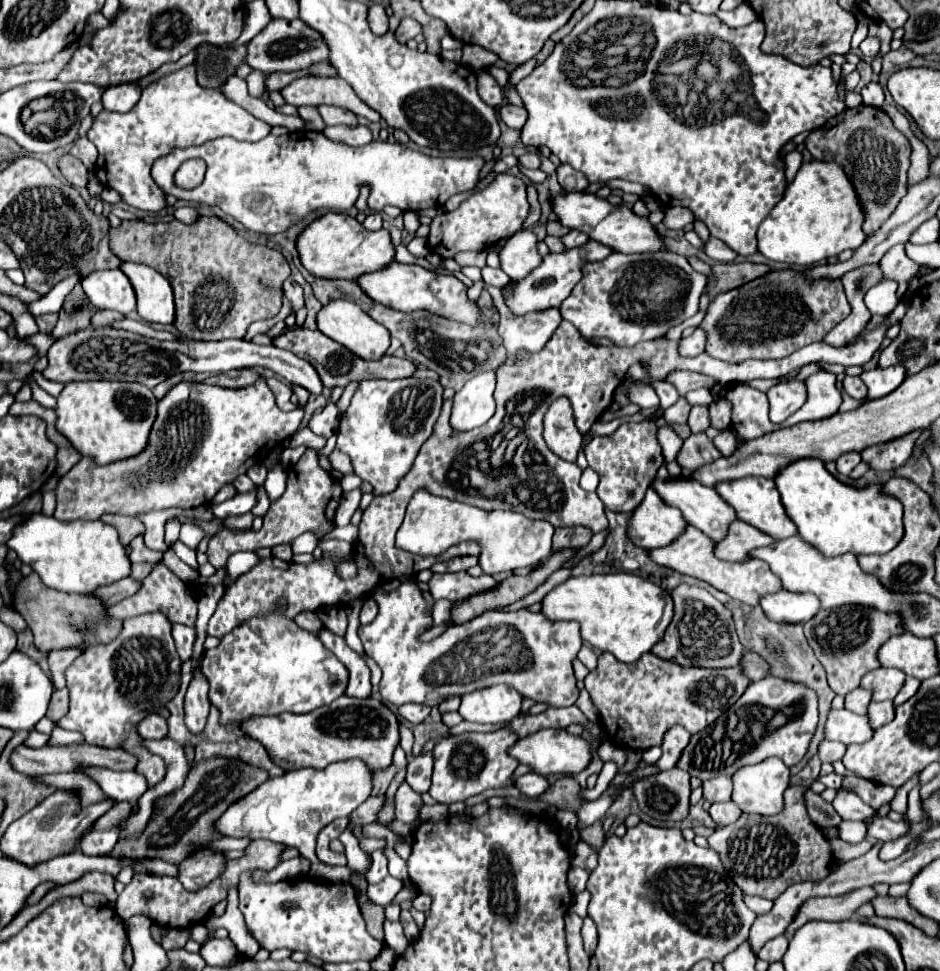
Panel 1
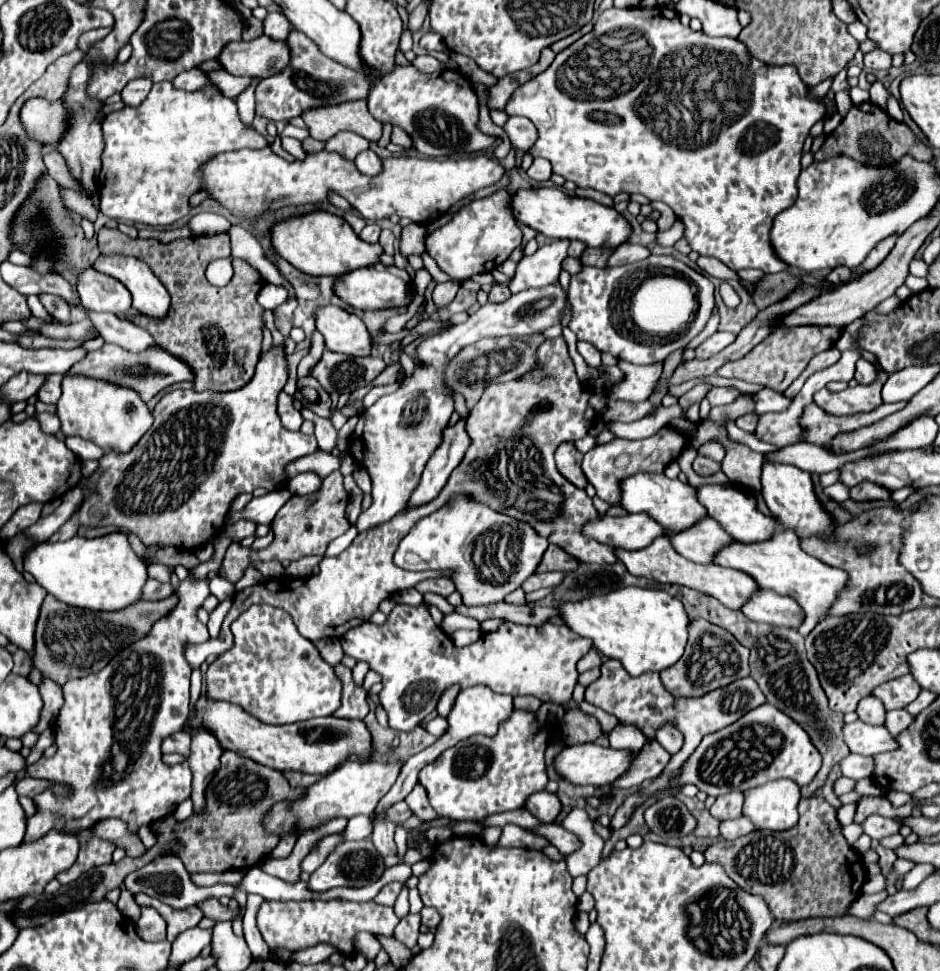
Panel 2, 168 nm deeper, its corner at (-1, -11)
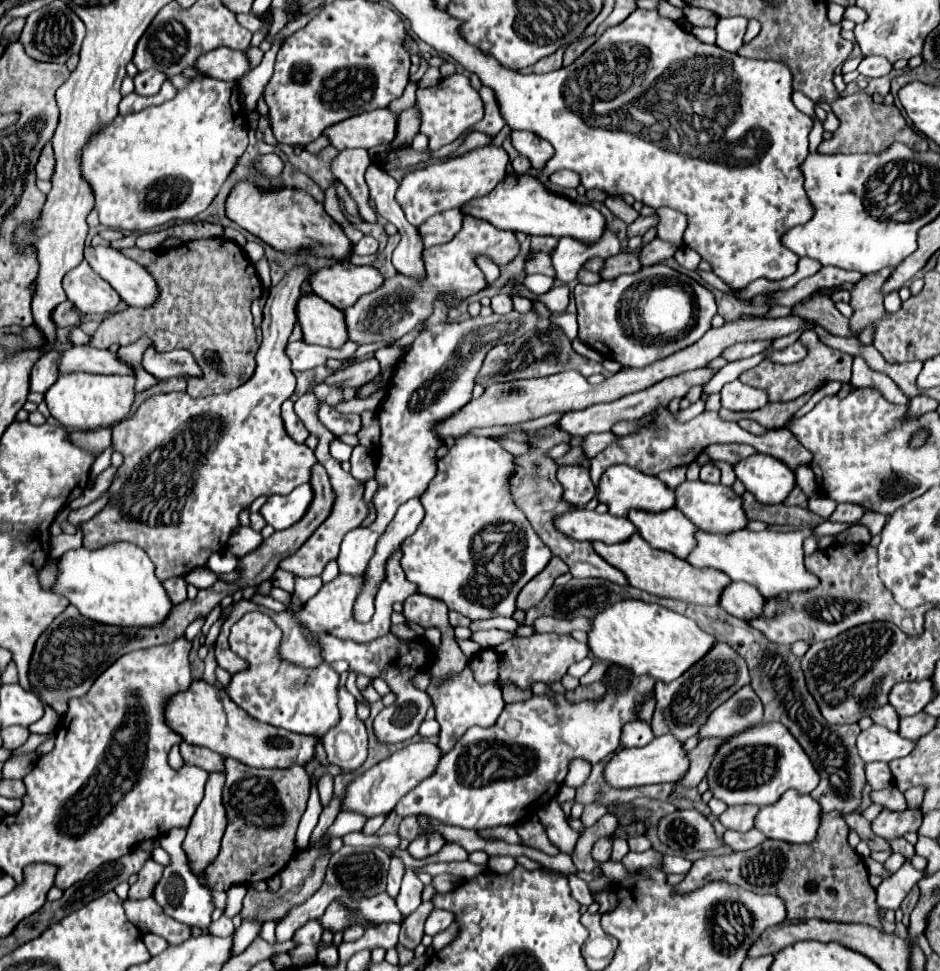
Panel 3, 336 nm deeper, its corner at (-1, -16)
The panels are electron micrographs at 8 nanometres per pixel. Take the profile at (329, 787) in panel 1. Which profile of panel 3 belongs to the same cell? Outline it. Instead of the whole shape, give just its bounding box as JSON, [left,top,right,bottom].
[341,740,441,818]

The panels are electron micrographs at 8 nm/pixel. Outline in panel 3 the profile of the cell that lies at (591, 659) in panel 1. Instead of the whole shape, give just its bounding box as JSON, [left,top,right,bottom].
[569,658,593,678]

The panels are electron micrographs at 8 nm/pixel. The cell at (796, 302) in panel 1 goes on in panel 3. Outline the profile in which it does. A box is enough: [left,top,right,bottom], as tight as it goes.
[739,330,853,402]

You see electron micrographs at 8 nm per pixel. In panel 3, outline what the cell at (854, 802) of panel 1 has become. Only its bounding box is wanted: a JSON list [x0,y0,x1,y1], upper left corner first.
[887,838,915,858]

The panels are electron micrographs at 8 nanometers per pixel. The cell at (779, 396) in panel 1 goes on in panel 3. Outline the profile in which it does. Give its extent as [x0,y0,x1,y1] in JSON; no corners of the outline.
[721,380,769,412]

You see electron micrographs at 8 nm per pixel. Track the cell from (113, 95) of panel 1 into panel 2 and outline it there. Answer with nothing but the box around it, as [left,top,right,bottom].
[121,77,153,107]

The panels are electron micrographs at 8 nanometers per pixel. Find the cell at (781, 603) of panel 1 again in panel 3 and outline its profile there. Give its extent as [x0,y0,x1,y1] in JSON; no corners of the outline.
[721,582,767,622]

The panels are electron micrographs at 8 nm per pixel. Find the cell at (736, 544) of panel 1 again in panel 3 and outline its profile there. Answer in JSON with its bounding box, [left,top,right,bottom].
[627,508,697,560]

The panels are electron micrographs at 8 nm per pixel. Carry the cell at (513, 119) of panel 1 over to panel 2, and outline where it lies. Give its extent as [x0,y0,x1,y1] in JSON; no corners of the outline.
[505,117,537,151]

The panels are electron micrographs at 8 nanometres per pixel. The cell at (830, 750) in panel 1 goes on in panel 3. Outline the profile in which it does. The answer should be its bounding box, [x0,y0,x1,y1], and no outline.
[865,762,891,790]

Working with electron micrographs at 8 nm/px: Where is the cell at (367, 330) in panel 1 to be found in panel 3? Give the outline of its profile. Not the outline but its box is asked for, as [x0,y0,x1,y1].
[297,296,349,348]

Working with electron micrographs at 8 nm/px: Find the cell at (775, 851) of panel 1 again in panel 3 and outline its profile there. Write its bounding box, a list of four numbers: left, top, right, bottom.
[677,812,881,928]

